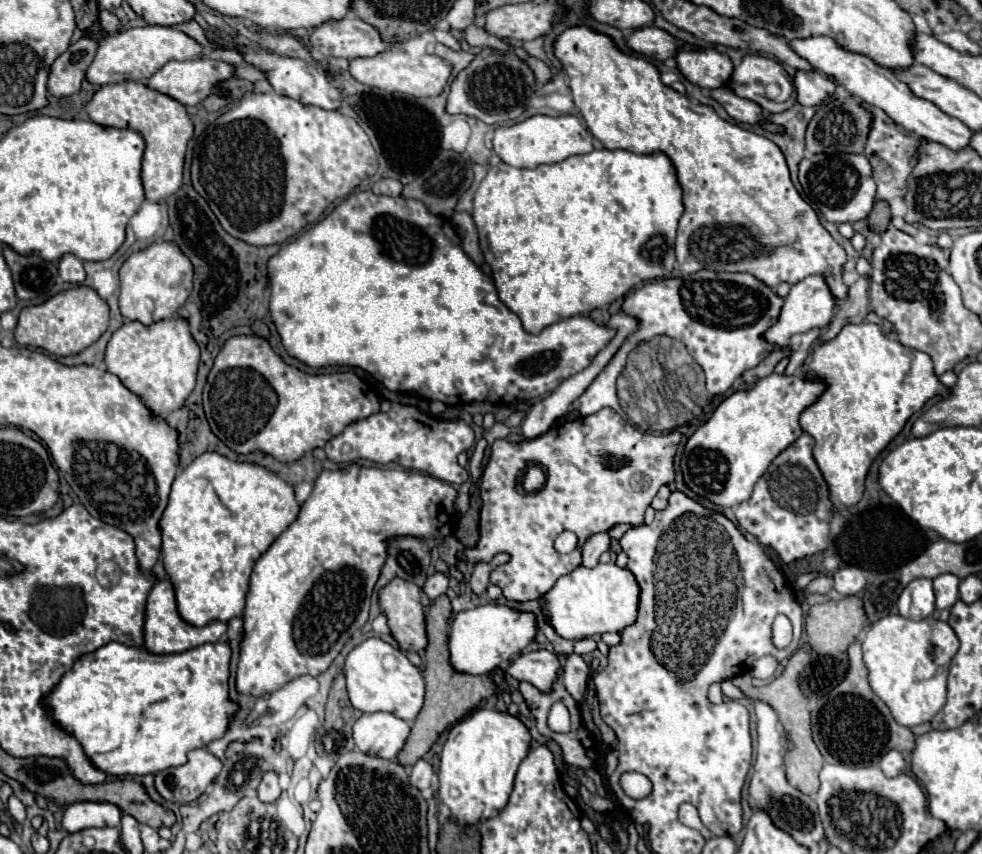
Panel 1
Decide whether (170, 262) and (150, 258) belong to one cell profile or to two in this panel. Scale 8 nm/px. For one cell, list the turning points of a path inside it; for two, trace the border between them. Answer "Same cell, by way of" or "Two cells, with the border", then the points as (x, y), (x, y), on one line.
Same cell, by way of (159, 252)

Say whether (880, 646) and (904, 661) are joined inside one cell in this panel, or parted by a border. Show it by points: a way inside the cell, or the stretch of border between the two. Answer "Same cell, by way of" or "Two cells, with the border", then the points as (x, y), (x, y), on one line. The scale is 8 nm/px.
Same cell, by way of (892, 652)

